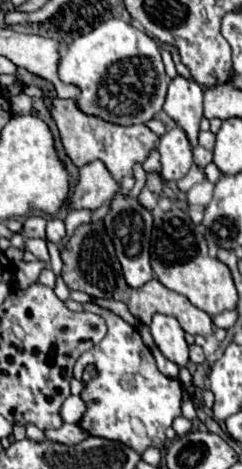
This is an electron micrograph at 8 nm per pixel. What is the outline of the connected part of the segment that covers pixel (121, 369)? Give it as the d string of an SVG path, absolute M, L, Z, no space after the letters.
M67 299L65 305L71 311L97 313L107 323L105 339L83 353L75 363L75 379L81 379L85 367L89 365L93 365L97 371L97 377L93 377L81 393L81 399L87 403L87 411L79 425L91 435L125 443L137 453L143 453L147 447L163 449L165 429L171 427L173 419L181 415L179 381L159 373L151 351L139 337L139 331L127 325L121 317L95 303L75 303L73 299Z

